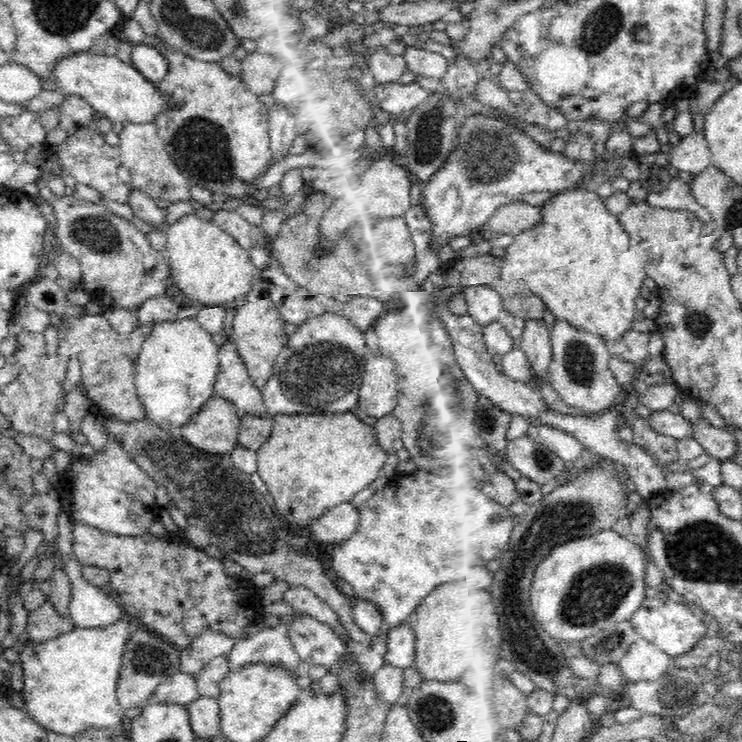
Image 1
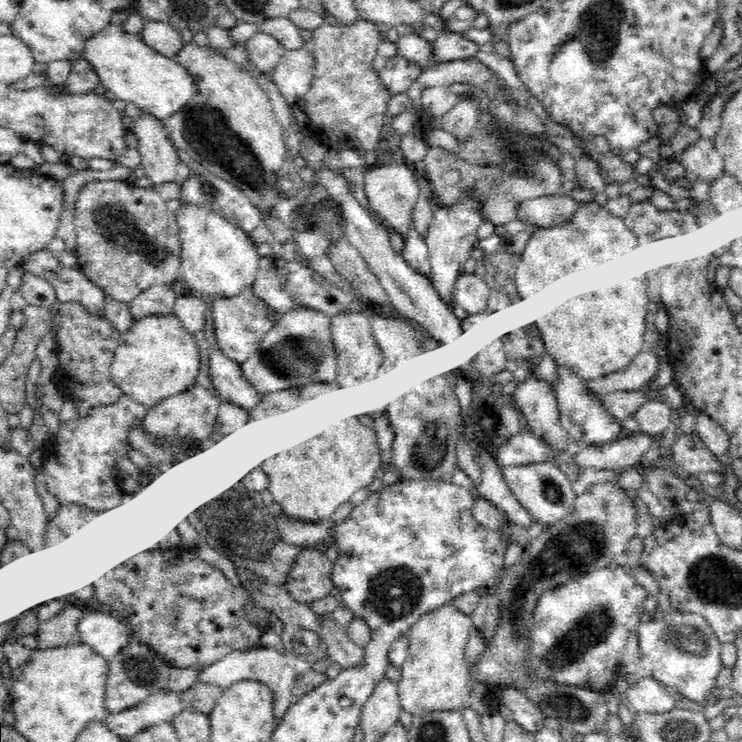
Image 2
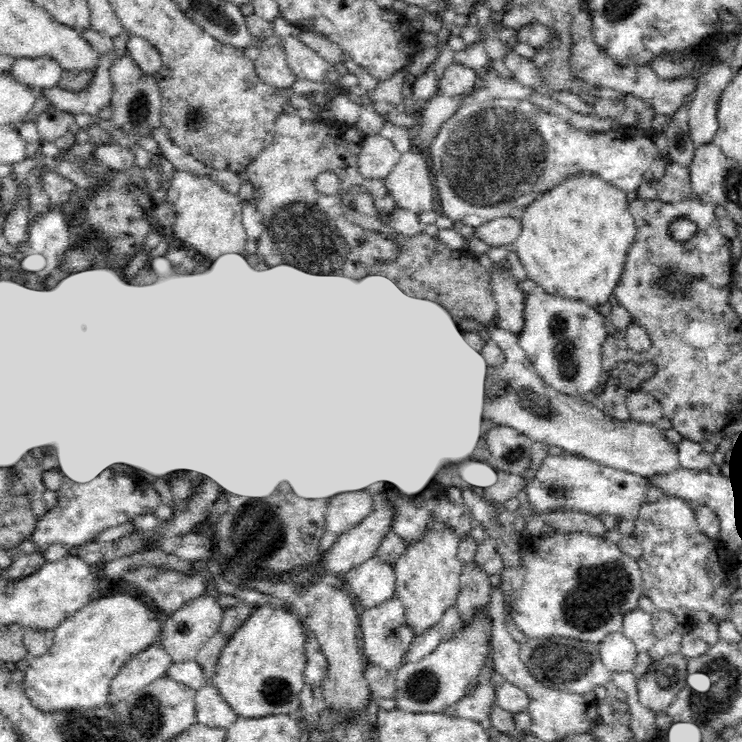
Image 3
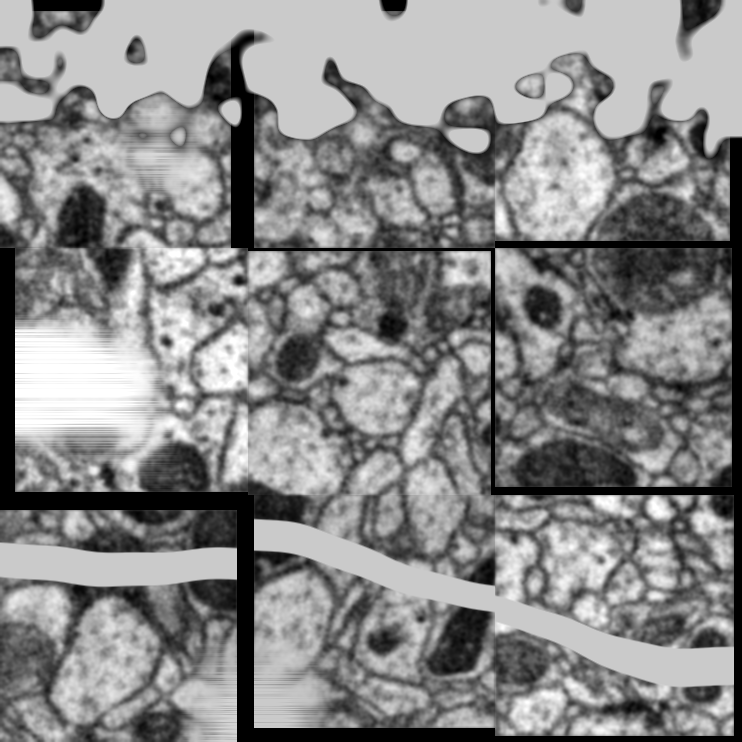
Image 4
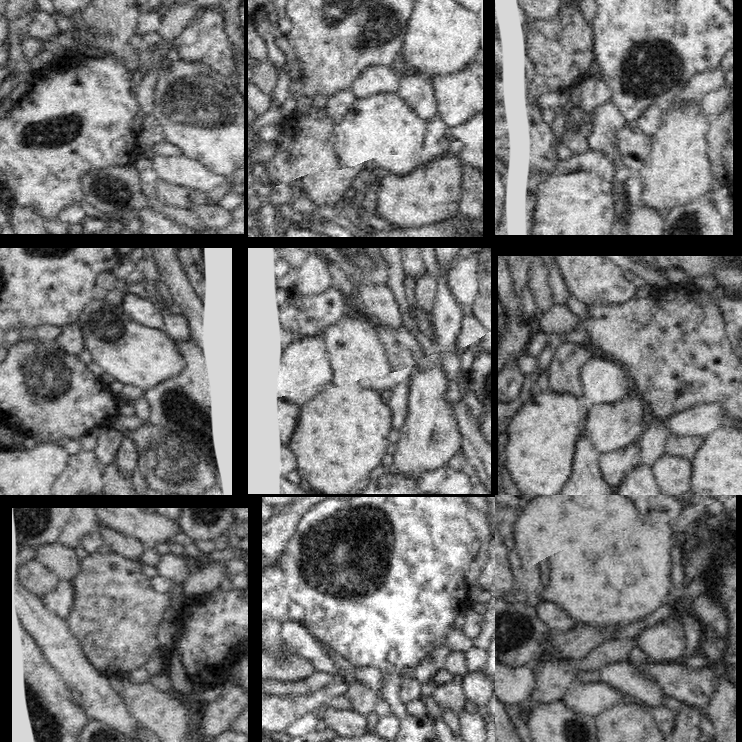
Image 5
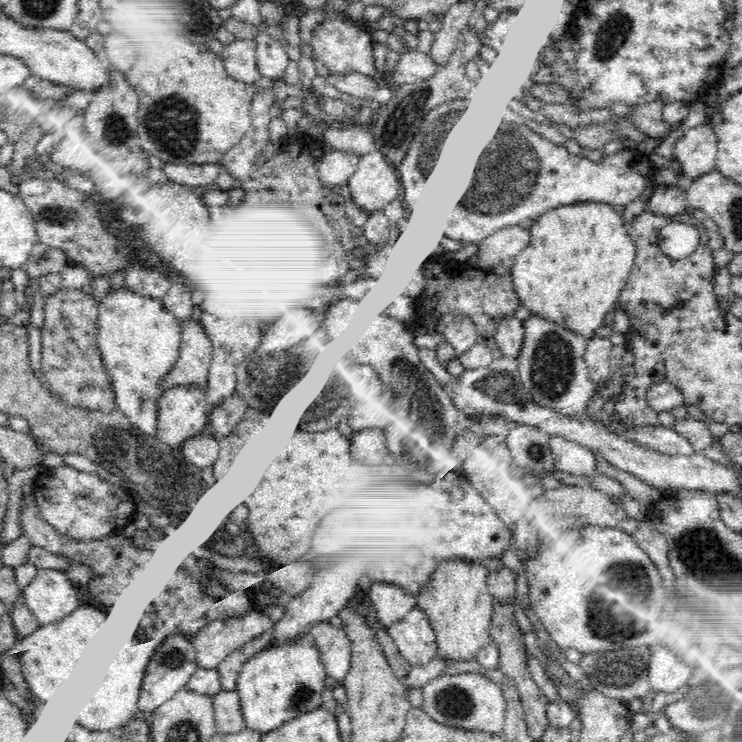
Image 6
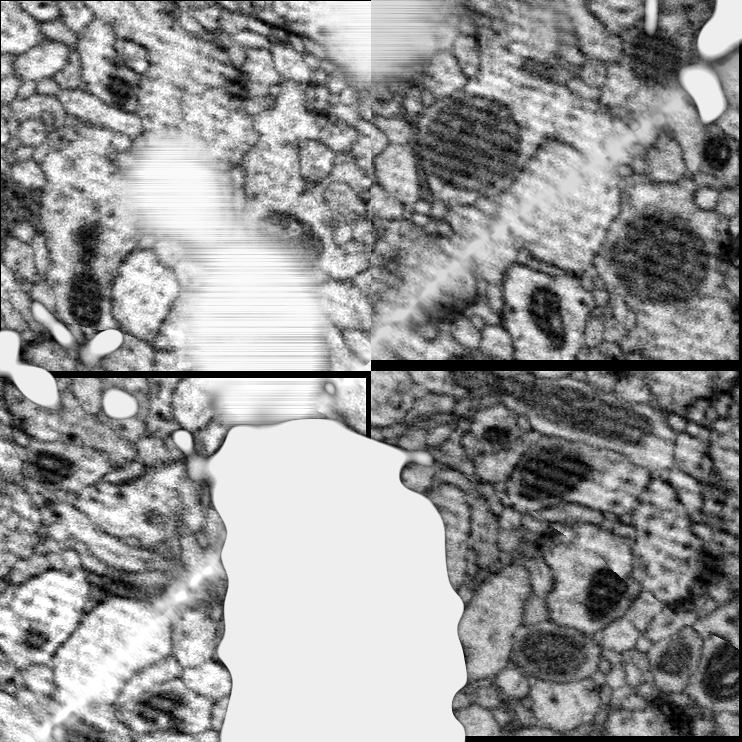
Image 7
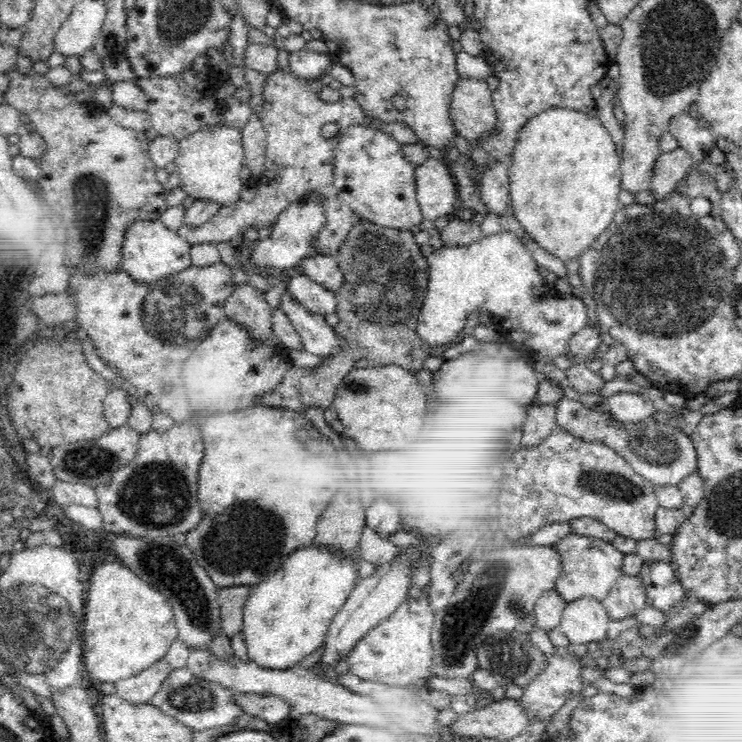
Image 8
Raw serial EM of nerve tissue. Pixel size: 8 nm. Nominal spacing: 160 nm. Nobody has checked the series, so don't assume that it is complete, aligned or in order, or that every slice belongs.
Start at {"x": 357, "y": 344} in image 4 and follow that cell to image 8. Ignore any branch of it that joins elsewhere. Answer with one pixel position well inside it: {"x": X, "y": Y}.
{"x": 319, "y": 338}

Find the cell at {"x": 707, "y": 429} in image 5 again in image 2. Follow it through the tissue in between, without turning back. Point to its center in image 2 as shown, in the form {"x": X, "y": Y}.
{"x": 279, "y": 671}

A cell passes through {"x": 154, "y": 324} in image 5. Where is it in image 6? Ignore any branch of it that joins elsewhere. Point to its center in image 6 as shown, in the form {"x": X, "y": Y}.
{"x": 121, "y": 54}

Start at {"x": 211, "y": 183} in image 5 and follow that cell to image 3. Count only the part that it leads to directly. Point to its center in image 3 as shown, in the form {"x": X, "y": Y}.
{"x": 620, "y": 655}

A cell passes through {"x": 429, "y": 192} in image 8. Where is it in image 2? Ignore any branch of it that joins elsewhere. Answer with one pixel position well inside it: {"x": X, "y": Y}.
{"x": 392, "y": 191}

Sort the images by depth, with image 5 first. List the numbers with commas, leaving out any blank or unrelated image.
5, 2, 1, 6, 3, 7, 4, 8

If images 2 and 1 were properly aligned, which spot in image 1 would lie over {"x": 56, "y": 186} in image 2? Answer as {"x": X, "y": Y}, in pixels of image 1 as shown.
{"x": 58, "y": 215}

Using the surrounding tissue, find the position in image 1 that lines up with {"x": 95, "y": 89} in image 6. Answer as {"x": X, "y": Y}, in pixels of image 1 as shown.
{"x": 115, "y": 103}

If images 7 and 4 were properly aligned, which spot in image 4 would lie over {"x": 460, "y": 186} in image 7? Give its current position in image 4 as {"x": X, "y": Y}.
{"x": 486, "y": 195}

